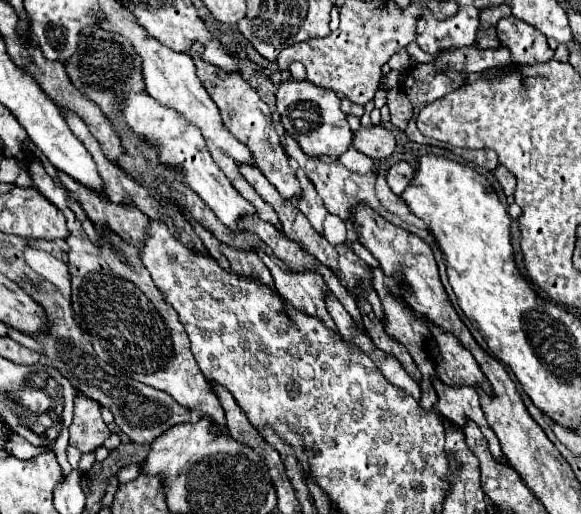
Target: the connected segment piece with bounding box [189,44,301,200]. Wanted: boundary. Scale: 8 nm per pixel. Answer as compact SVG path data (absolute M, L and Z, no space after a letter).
M193 44L189 56L193 56L193 62L197 66L197 76L203 82L203 86L207 88L213 102L217 104L227 130L253 152L257 168L263 172L265 178L269 178L269 182L281 192L283 198L287 198L287 200L299 198L301 196L301 184L289 166L289 158L281 146L281 138L273 128L269 106L257 96L257 92L239 74L233 76L229 72L221 72L221 68L205 62L201 54L203 54L203 48L199 44Z

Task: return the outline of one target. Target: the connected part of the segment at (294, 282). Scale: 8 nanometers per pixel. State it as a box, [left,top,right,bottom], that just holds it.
[259,254,339,334]

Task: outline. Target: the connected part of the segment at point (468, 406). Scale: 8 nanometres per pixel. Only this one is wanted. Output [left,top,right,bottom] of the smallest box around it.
[435,384,503,462]

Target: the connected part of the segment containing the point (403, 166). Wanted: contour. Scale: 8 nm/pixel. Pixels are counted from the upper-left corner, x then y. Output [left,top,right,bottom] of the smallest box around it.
[387,162,415,194]

